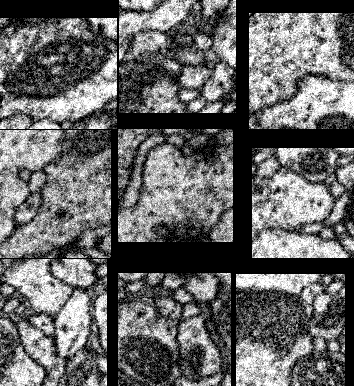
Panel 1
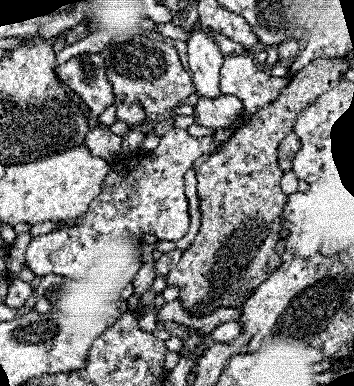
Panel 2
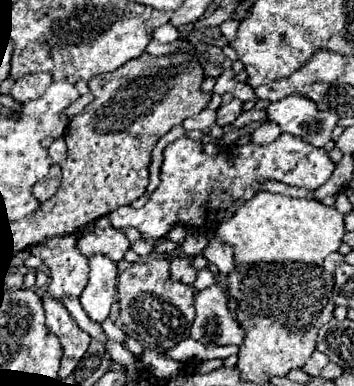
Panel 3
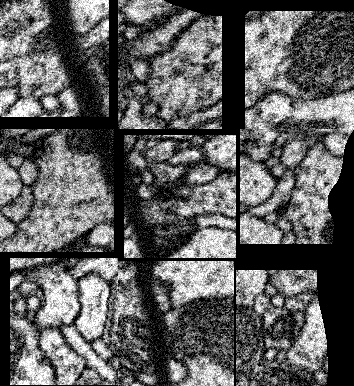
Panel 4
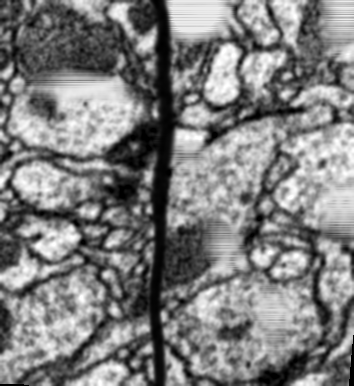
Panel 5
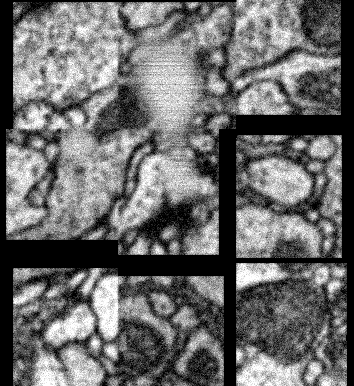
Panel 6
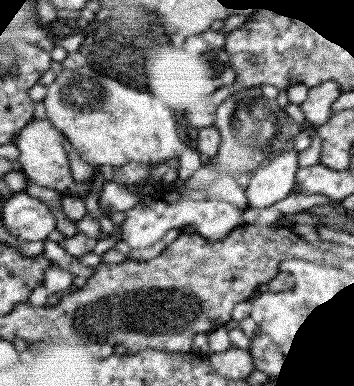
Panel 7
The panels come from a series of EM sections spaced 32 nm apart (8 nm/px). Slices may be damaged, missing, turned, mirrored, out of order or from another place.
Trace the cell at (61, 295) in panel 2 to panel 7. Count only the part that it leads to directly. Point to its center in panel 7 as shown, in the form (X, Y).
(26, 217)

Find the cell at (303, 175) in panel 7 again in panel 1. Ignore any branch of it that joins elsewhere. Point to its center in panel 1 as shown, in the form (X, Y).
(32, 277)

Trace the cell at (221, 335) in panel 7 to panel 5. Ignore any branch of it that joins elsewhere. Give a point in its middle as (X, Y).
(260, 257)

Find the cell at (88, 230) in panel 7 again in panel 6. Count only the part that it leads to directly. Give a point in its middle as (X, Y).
(203, 144)

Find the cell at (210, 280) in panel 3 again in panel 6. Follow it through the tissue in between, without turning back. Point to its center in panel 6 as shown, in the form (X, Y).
(187, 318)

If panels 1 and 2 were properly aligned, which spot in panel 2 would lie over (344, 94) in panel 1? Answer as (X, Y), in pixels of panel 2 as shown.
(43, 362)

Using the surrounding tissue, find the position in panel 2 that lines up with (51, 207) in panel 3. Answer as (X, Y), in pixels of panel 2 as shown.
(277, 130)

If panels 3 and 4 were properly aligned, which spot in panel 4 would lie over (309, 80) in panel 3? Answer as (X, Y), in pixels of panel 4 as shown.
(256, 121)

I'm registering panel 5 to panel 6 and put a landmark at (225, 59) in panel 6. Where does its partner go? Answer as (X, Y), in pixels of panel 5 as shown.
(103, 304)

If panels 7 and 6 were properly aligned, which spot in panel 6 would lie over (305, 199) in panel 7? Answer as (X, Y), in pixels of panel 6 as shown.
(74, 304)

